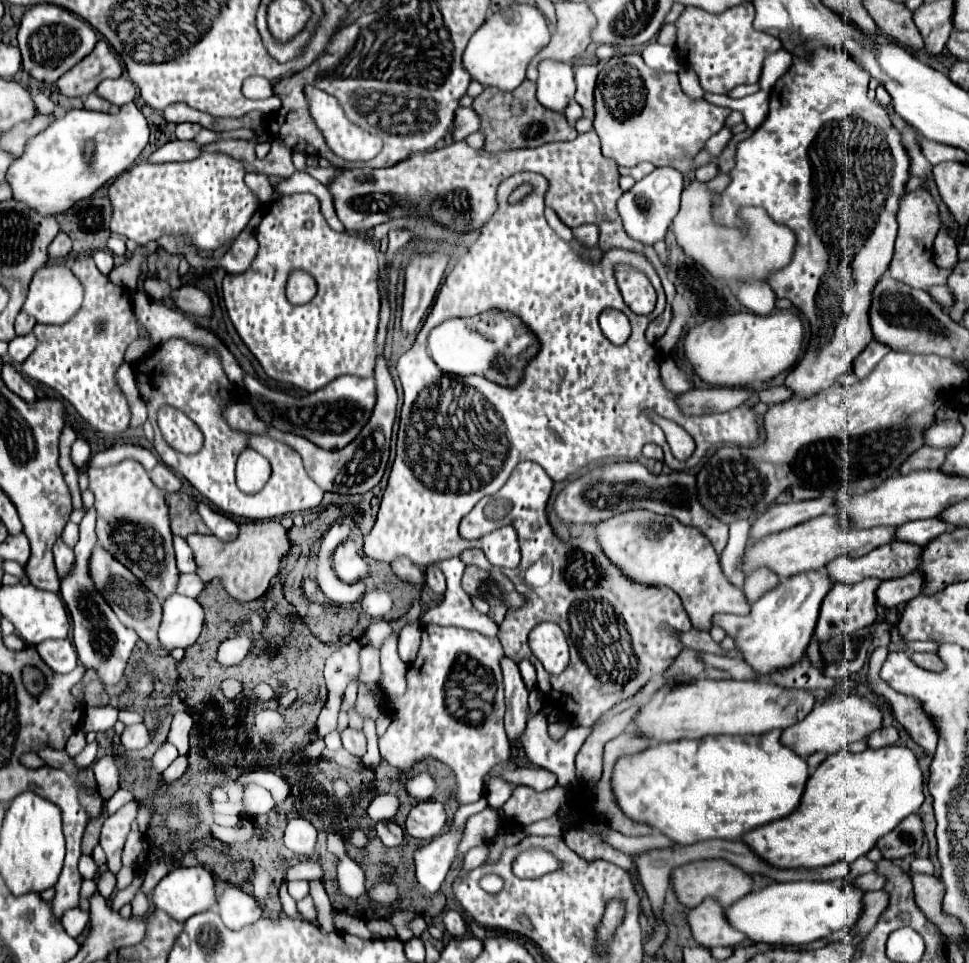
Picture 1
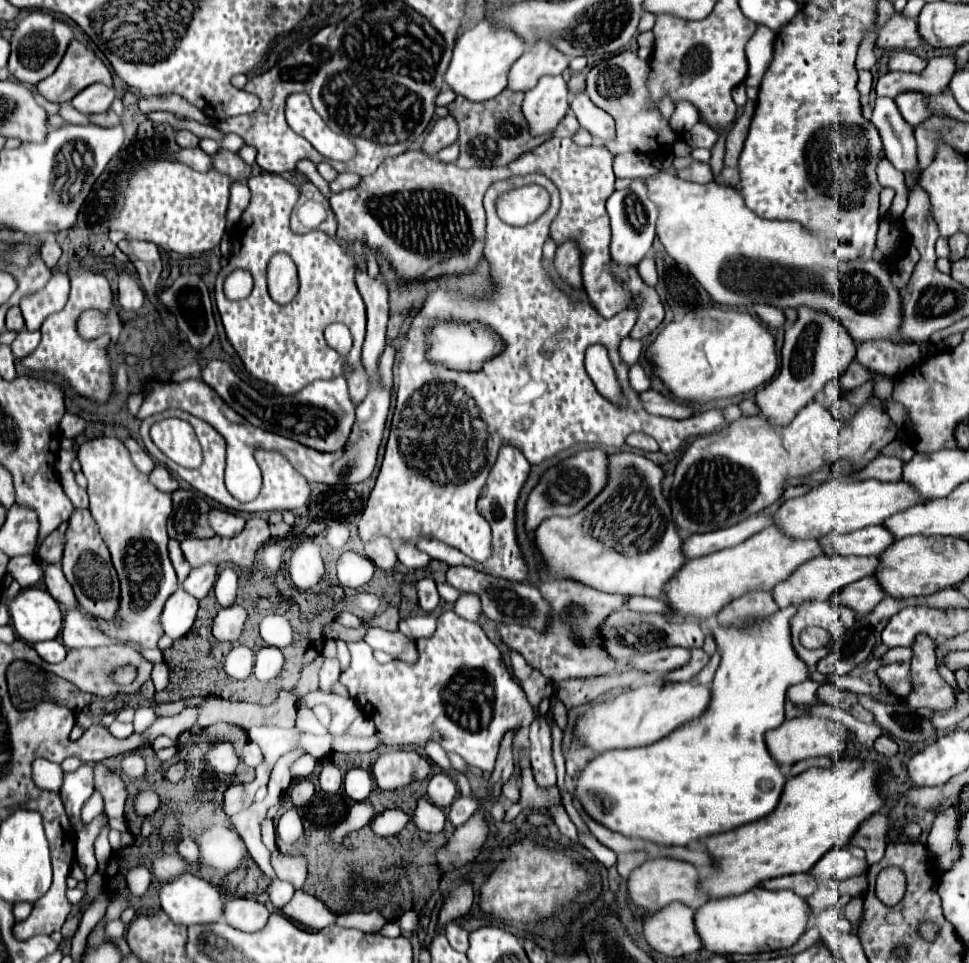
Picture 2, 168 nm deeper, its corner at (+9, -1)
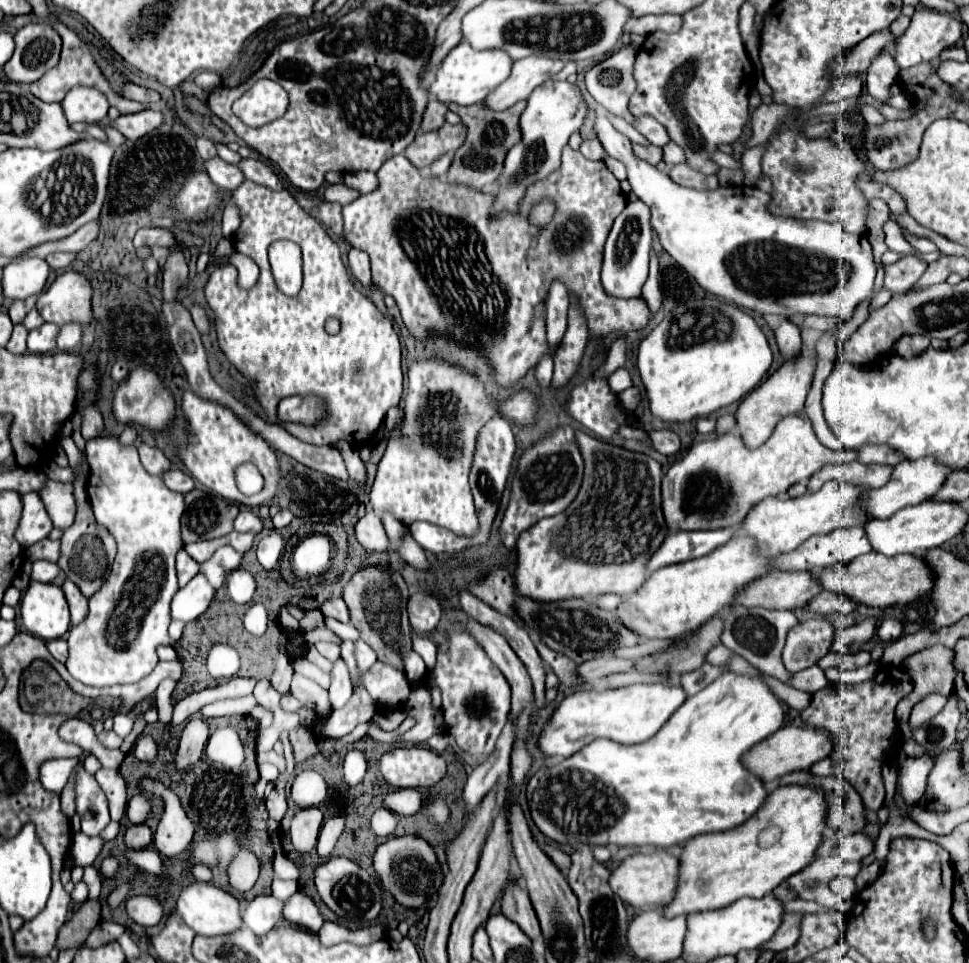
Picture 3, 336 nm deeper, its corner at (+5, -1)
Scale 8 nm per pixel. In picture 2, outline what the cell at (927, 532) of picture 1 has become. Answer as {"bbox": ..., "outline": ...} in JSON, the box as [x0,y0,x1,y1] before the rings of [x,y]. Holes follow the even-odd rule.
{"bbox":[819,526,895,556],"outline":[[[867,526],[865,530],[857,530],[853,534],[831,532],[831,534],[823,536],[819,542],[821,542],[825,554],[879,556],[895,542],[895,538],[887,526]]]}

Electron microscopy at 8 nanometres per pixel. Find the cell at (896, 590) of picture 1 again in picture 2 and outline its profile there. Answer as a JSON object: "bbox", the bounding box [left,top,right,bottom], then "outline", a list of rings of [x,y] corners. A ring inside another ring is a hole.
{"bbox":[831,576,887,614],"outline":[[[875,576],[857,580],[845,586],[845,590],[841,590],[841,594],[835,594],[831,600],[845,602],[845,606],[853,606],[853,610],[857,610],[859,614],[869,614],[883,598],[887,598],[885,590],[877,584],[879,582]]]}

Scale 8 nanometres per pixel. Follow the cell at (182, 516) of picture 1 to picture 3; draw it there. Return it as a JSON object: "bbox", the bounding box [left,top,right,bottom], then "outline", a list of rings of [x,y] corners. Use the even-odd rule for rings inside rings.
{"bbox":[181,488,239,542],"outline":[[[195,488],[185,494],[185,514],[181,518],[183,542],[199,542],[225,536],[233,532],[233,522],[239,514],[239,506],[211,494],[205,488]]]}

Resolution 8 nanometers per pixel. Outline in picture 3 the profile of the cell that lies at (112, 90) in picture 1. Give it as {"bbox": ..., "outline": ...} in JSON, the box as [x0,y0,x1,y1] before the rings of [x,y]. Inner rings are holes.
{"bbox":[61,86,109,124],"outline":[[[81,86],[69,90],[61,106],[69,124],[99,122],[107,118],[107,110],[109,110],[109,102],[103,92],[95,88],[81,88]]]}

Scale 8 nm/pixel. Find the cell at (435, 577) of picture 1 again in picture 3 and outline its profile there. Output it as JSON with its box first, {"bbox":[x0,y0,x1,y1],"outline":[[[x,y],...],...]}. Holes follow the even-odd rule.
{"bbox":[407,592,441,634],"outline":[[[415,592],[407,604],[409,622],[415,634],[429,634],[441,620],[441,606],[425,592]]]}

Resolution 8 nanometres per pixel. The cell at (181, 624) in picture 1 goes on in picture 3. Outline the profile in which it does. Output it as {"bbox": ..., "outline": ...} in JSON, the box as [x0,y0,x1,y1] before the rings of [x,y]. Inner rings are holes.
{"bbox":[171,572,215,622],"outline":[[[199,572],[185,588],[181,588],[173,596],[171,616],[177,620],[183,620],[183,622],[191,622],[209,608],[213,596],[215,596],[215,588]]]}

